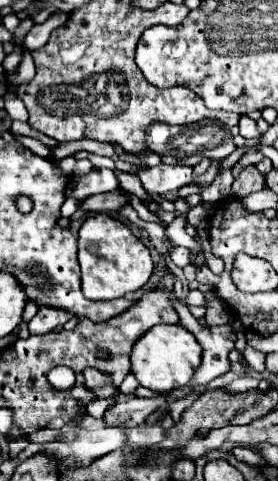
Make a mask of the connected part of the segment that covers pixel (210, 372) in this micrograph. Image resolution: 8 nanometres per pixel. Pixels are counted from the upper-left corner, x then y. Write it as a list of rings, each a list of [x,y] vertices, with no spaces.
[[[177,298],[173,302],[179,314],[179,322],[195,334],[203,348],[203,362],[199,364],[199,370],[195,370],[195,378],[191,378],[187,386],[189,388],[207,386],[213,378],[231,370],[229,352],[235,348],[235,332],[229,324],[223,326],[199,324],[199,320],[187,310],[187,306],[183,306]]]

